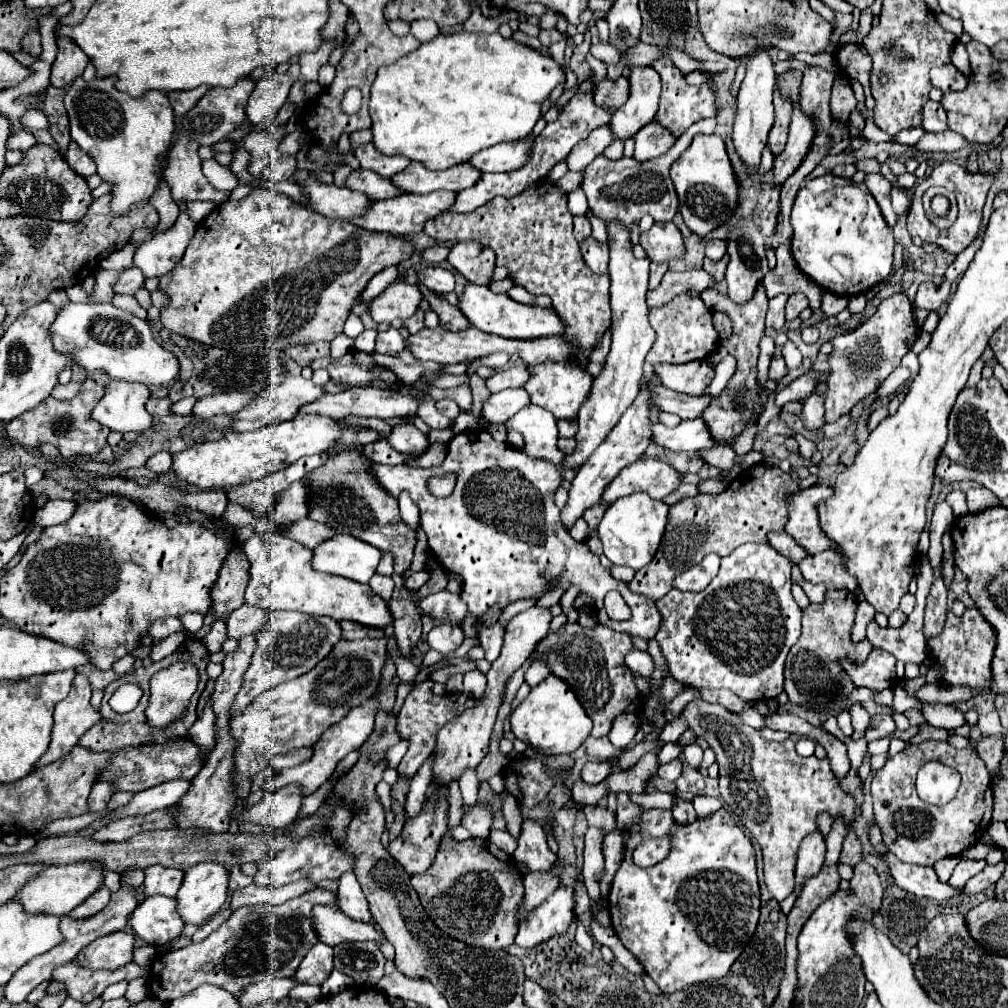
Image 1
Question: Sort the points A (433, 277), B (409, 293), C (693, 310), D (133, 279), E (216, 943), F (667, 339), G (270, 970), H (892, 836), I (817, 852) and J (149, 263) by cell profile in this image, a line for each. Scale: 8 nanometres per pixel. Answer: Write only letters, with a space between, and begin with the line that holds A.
A
B
C F
D
E G
H
I
J

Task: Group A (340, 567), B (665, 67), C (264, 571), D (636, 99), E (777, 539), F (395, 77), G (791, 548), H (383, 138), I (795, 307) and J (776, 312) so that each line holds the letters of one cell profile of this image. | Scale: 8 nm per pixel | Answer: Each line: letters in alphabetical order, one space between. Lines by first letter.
A
B
C
D
E G
F H
I
J

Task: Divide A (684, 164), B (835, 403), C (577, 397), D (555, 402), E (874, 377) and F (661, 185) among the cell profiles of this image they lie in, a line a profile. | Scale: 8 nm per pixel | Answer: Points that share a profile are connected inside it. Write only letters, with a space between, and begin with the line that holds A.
A
B E
C D
F

